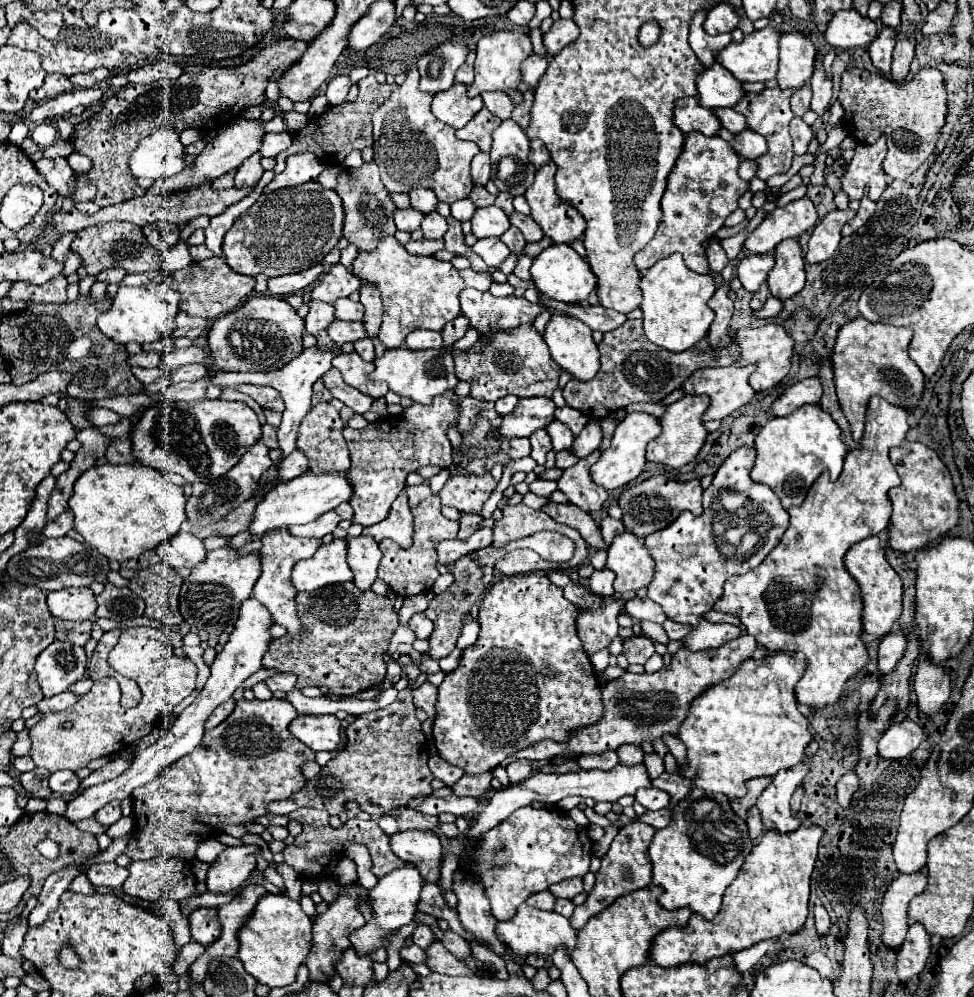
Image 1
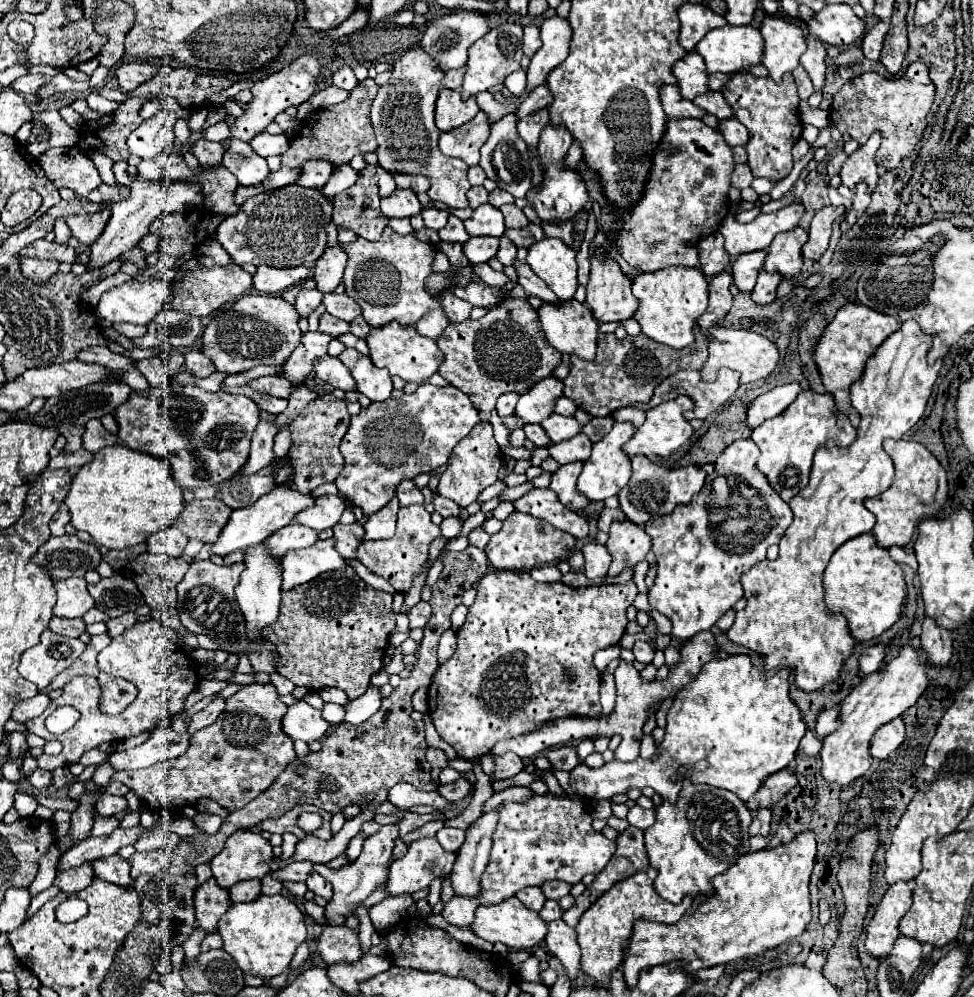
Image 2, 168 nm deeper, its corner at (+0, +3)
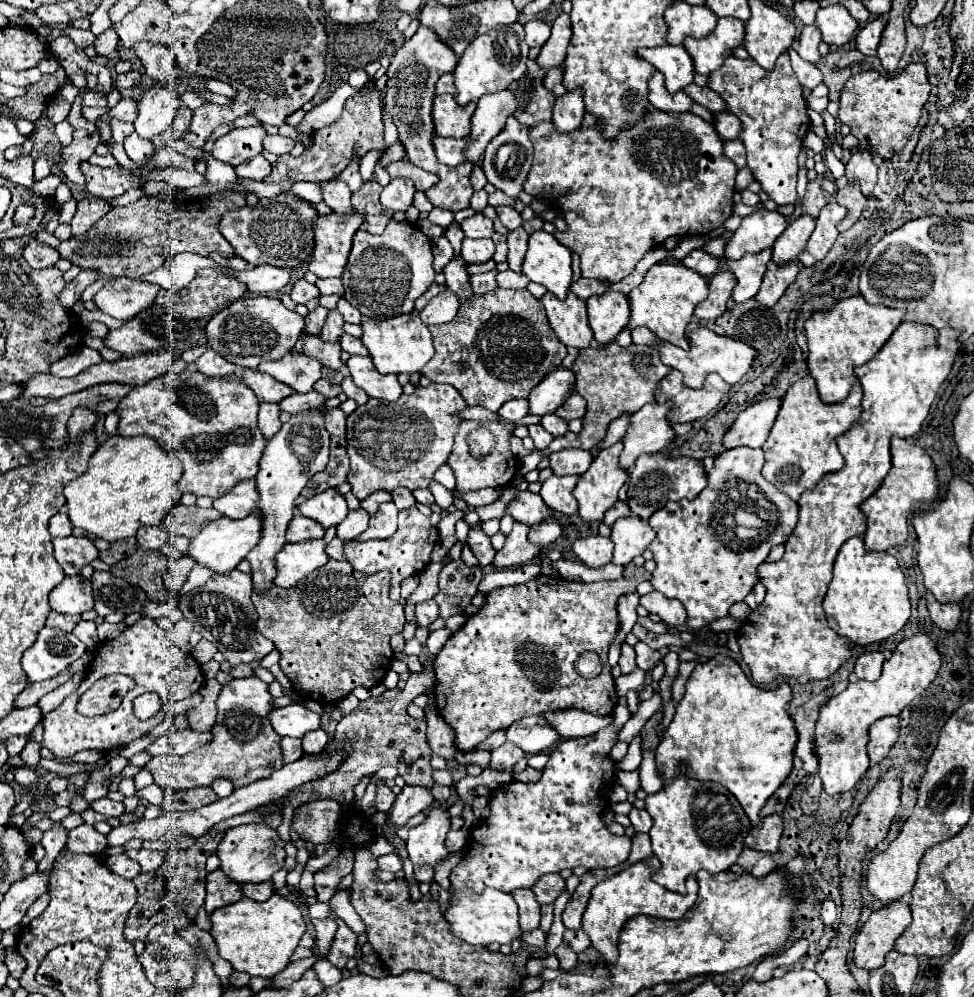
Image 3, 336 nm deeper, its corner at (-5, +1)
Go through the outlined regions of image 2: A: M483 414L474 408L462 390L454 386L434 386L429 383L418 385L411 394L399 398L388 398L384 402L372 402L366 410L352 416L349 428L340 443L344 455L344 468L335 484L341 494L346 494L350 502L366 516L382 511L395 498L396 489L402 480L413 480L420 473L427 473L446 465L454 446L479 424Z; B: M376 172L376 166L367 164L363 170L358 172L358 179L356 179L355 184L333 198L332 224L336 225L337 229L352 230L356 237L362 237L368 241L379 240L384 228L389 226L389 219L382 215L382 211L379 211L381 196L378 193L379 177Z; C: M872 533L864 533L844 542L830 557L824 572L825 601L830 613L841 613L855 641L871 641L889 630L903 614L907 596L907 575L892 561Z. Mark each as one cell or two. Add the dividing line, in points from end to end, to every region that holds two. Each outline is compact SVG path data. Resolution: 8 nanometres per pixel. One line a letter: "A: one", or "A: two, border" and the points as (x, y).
A: one
B: one
C: one

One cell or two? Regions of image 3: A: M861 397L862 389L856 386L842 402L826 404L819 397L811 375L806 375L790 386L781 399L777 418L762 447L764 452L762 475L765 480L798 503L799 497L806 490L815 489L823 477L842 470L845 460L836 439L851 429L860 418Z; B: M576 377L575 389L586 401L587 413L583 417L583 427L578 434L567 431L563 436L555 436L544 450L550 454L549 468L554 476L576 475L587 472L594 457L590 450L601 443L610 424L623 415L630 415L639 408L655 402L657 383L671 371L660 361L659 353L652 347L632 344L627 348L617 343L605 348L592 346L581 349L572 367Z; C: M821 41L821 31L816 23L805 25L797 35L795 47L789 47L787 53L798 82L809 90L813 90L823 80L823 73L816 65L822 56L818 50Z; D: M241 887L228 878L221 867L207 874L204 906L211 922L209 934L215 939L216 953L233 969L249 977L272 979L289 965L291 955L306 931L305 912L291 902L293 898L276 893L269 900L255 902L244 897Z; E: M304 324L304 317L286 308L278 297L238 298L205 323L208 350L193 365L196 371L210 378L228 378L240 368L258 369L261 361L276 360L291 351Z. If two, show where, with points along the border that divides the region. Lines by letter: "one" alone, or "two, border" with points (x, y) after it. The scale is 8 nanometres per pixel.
A: one
B: two, border (589, 451), (566, 447), (554, 451), (550, 455)
C: two, border (795, 47), (795, 50), (802, 57), (815, 64)
D: two, border (243, 897), (232, 903), (217, 907), (208, 914)
E: two, border (208, 347), (220, 353), (239, 368)

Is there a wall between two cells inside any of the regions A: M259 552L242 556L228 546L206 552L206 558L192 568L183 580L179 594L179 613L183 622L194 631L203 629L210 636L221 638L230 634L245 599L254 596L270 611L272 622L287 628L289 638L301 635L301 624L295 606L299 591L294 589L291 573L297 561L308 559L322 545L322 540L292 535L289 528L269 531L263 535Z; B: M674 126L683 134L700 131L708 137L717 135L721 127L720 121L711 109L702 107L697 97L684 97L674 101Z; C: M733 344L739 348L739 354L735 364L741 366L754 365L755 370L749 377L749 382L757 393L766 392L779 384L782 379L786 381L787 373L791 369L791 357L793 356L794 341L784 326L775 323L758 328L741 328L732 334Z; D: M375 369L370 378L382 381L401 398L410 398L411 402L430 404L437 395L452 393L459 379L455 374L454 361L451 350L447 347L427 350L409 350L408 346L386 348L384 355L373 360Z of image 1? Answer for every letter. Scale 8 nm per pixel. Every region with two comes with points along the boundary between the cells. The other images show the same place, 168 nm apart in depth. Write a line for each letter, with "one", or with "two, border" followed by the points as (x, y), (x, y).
A: two, border (259, 552), (261, 572), (255, 581), (252, 590), (253, 595)
B: one
C: one
D: one

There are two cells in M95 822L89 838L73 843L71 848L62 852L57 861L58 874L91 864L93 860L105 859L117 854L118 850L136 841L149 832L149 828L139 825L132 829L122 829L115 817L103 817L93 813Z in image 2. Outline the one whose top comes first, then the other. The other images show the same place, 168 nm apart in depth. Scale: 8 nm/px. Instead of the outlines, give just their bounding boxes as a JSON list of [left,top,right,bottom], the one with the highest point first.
[[89,813,119,837],[57,825,149,874]]

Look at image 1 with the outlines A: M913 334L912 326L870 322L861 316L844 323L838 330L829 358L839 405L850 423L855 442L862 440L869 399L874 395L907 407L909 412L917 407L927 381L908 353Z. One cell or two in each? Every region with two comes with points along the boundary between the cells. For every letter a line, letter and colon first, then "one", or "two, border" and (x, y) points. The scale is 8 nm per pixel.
A: one

